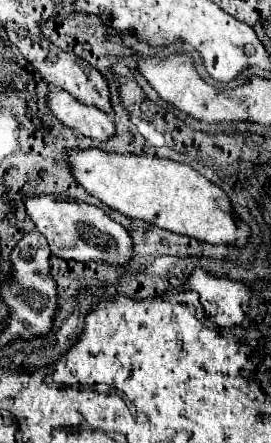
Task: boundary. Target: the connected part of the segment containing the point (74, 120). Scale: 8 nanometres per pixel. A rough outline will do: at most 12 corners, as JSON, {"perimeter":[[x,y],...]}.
{"perimeter":[[58,87],[46,103],[58,121],[80,135],[106,141],[112,115],[80,103]]}

